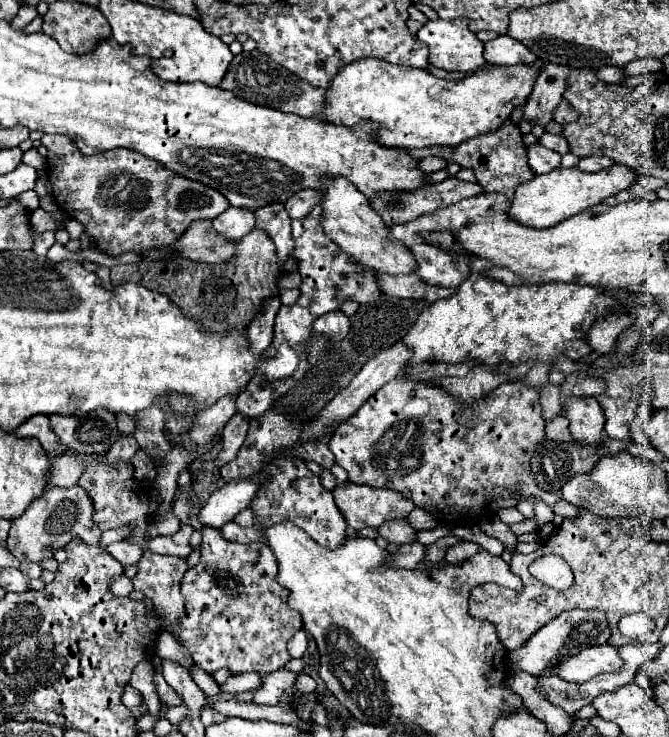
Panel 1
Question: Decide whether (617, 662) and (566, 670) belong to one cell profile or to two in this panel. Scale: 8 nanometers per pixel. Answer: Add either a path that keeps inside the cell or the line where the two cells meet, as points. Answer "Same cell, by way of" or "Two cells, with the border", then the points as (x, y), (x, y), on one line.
Same cell, by way of (601, 660), (575, 671)

